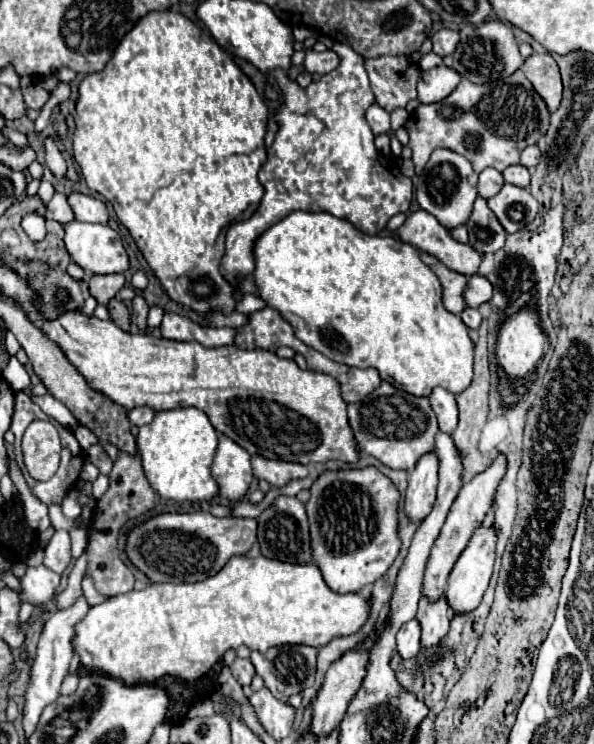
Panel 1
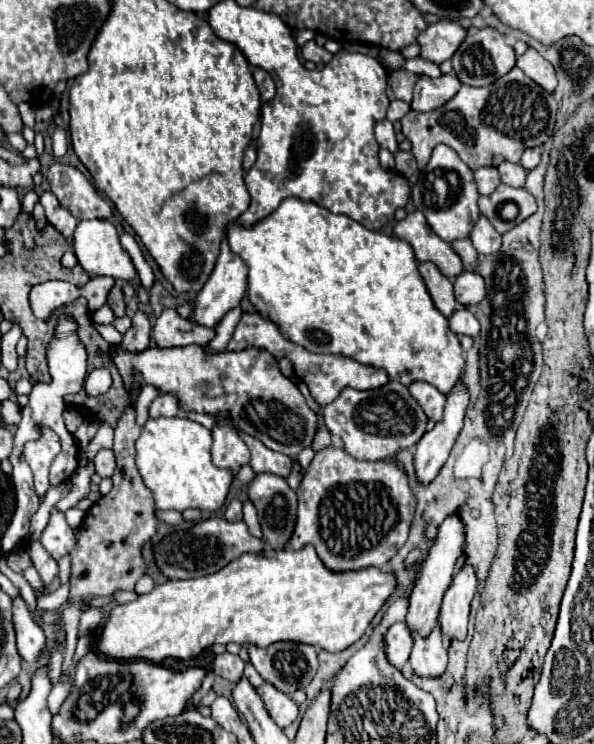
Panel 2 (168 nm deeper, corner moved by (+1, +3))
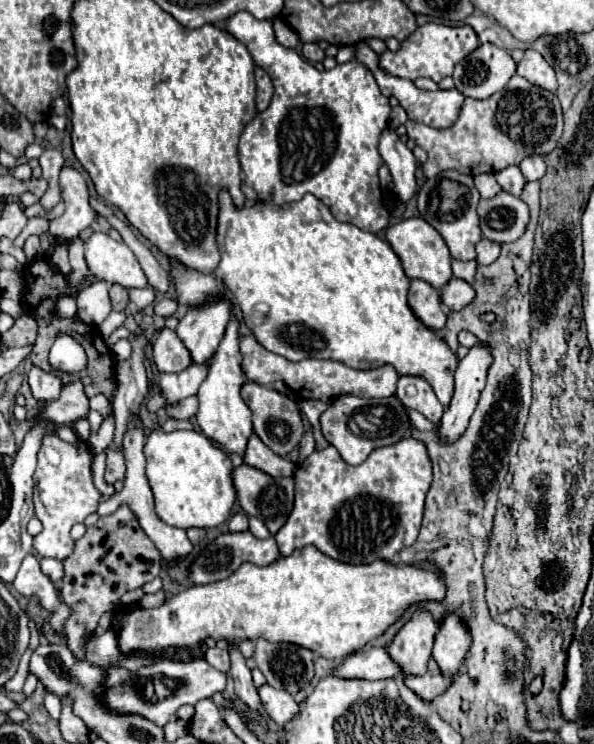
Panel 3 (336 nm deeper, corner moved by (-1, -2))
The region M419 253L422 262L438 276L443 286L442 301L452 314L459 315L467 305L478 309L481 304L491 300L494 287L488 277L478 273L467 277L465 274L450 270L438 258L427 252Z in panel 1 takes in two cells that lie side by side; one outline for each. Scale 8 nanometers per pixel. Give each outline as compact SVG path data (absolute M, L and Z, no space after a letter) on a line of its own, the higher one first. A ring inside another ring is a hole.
M419 251L419 253L422 262L434 271L443 286L442 301L445 308L452 314L459 315L462 313L467 306L464 300L464 292L466 285L468 285L468 277L465 274L450 270L438 258L427 254L427 252Z
M476 273L468 277L468 285L466 285L466 291L464 292L464 300L471 308L478 309L481 304L491 300L493 290L493 284L490 283L488 277Z

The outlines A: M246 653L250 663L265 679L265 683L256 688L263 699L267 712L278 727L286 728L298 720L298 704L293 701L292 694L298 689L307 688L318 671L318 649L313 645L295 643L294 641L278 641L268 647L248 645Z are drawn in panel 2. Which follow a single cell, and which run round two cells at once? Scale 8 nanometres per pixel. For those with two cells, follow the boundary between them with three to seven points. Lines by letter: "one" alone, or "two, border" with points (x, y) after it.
A: two, border (265, 682), (270, 682), (290, 695)

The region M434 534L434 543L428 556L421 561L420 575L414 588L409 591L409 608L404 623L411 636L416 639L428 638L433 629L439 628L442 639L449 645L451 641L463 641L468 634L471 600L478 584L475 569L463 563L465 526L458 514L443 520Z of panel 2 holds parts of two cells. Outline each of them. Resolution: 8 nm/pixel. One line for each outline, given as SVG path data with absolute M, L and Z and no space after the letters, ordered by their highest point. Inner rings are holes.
M458 514L445 518L435 533L437 535L434 534L434 543L428 556L421 561L420 575L416 585L408 594L409 608L406 611L404 623L414 639L416 637L428 638L433 629L438 628L442 599L464 560L465 526Z
M462 563L442 599L438 618L442 639L448 645L455 639L460 642L467 637L470 604L477 584L475 569Z

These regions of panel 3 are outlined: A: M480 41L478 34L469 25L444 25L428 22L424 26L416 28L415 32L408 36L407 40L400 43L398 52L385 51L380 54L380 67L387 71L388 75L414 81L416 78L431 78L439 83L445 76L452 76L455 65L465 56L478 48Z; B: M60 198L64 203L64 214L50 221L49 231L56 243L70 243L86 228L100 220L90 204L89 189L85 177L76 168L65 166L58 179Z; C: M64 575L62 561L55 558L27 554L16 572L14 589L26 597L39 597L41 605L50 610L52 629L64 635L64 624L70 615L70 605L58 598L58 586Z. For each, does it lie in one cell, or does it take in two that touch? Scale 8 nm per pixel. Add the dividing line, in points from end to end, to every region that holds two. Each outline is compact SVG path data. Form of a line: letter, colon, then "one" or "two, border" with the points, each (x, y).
A: one
B: one
C: two, border (36, 555), (35, 557), (41, 570), (57, 584)

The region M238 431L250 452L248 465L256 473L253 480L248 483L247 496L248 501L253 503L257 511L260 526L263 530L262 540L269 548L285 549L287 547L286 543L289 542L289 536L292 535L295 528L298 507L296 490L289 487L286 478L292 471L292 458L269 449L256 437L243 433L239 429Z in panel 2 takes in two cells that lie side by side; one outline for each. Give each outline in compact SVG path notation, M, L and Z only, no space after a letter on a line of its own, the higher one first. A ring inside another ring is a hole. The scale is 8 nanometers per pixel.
M239 431L240 437L247 444L250 452L249 466L256 474L273 473L279 477L287 477L292 471L292 458L273 451L265 446L261 440L252 435Z
M273 473L255 474L253 480L248 483L247 488L248 501L253 503L258 514L261 529L263 530L262 540L269 548L276 550L285 549L289 542L289 536L292 535L296 518L298 498L296 490L291 489L286 477L279 477Z

